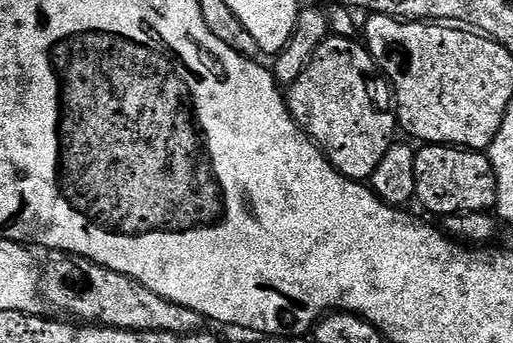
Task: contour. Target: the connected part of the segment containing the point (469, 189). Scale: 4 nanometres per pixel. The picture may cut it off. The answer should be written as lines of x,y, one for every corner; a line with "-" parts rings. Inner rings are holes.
443,143
422,146
415,157
415,199
433,215
444,217
468,211
492,212
497,206
497,178
488,154

